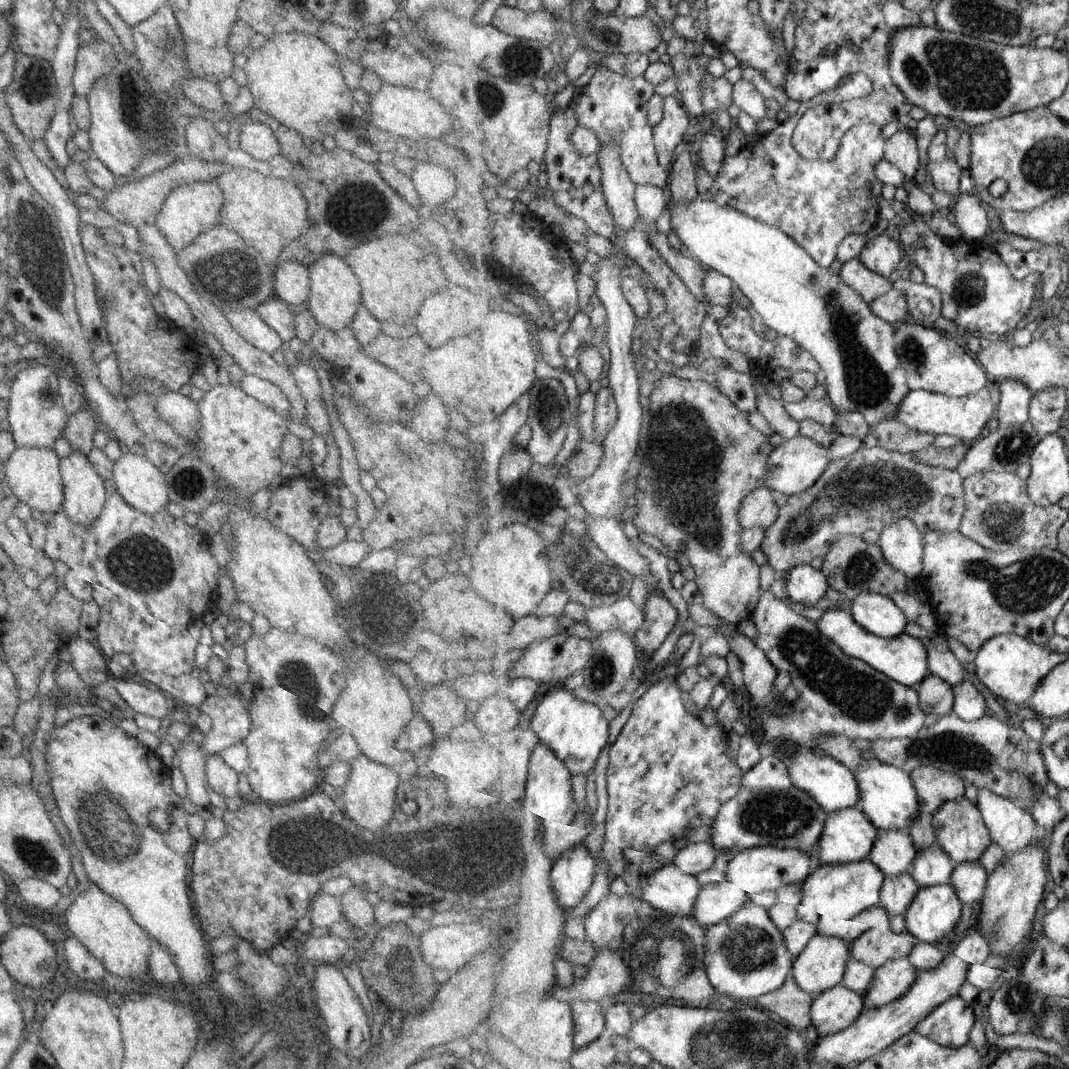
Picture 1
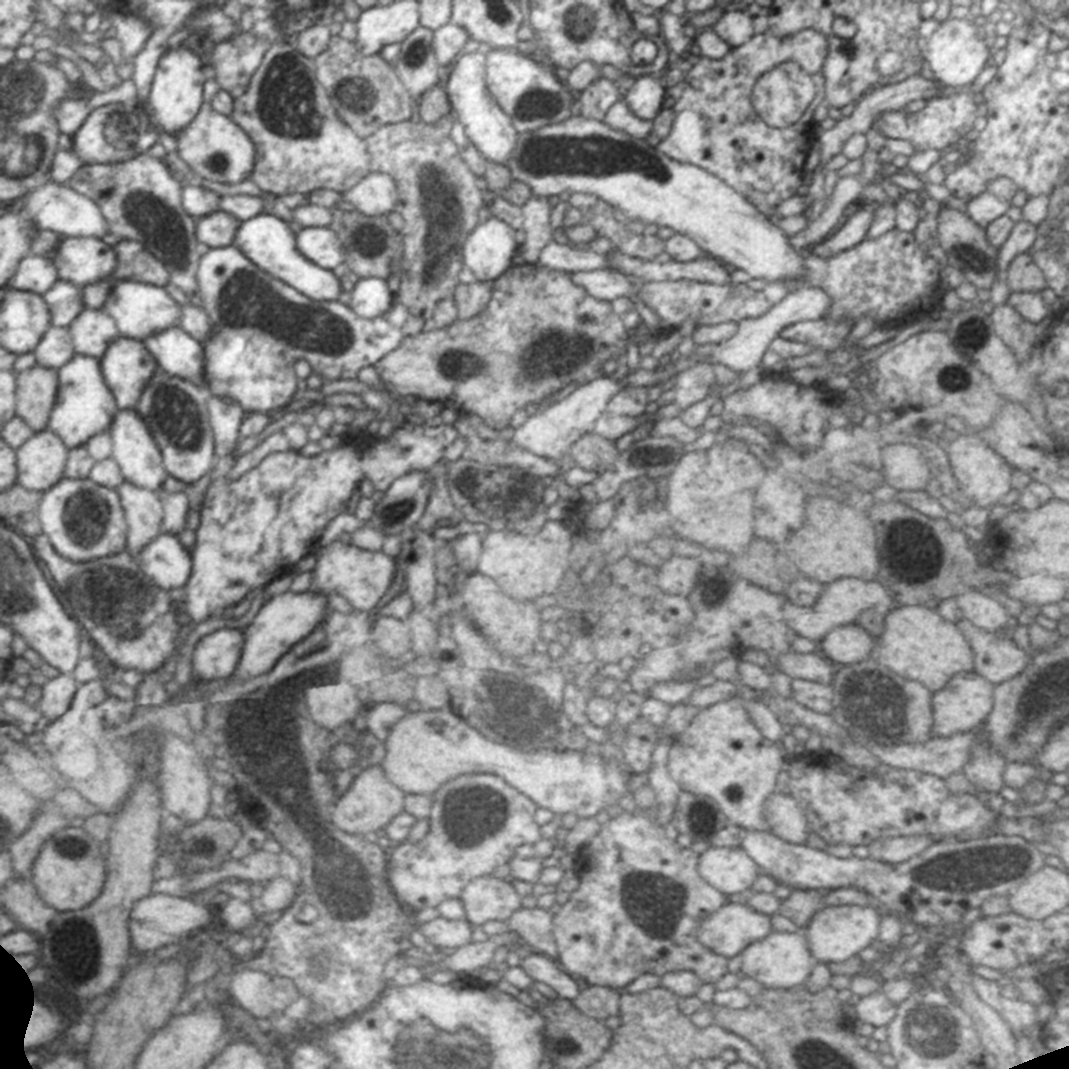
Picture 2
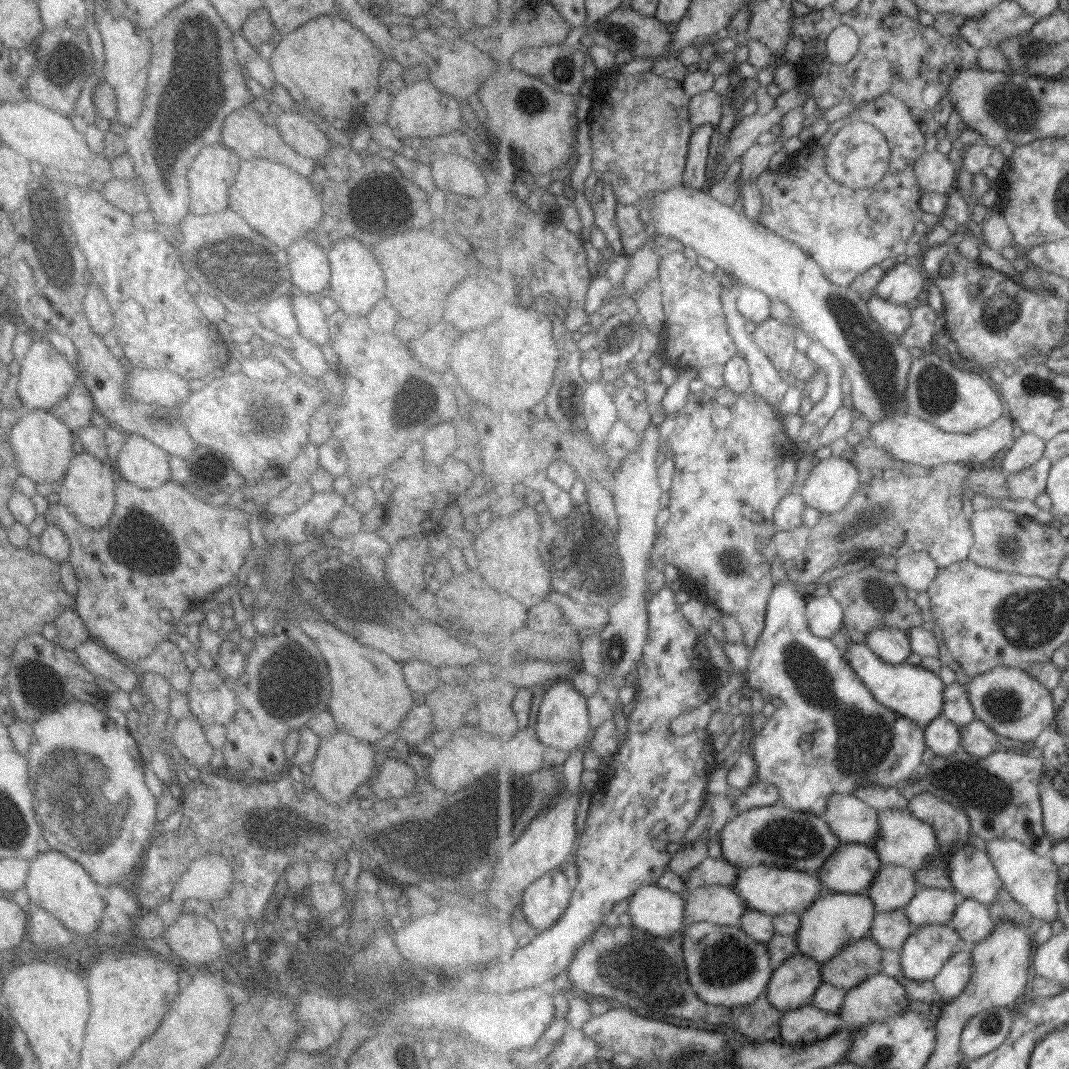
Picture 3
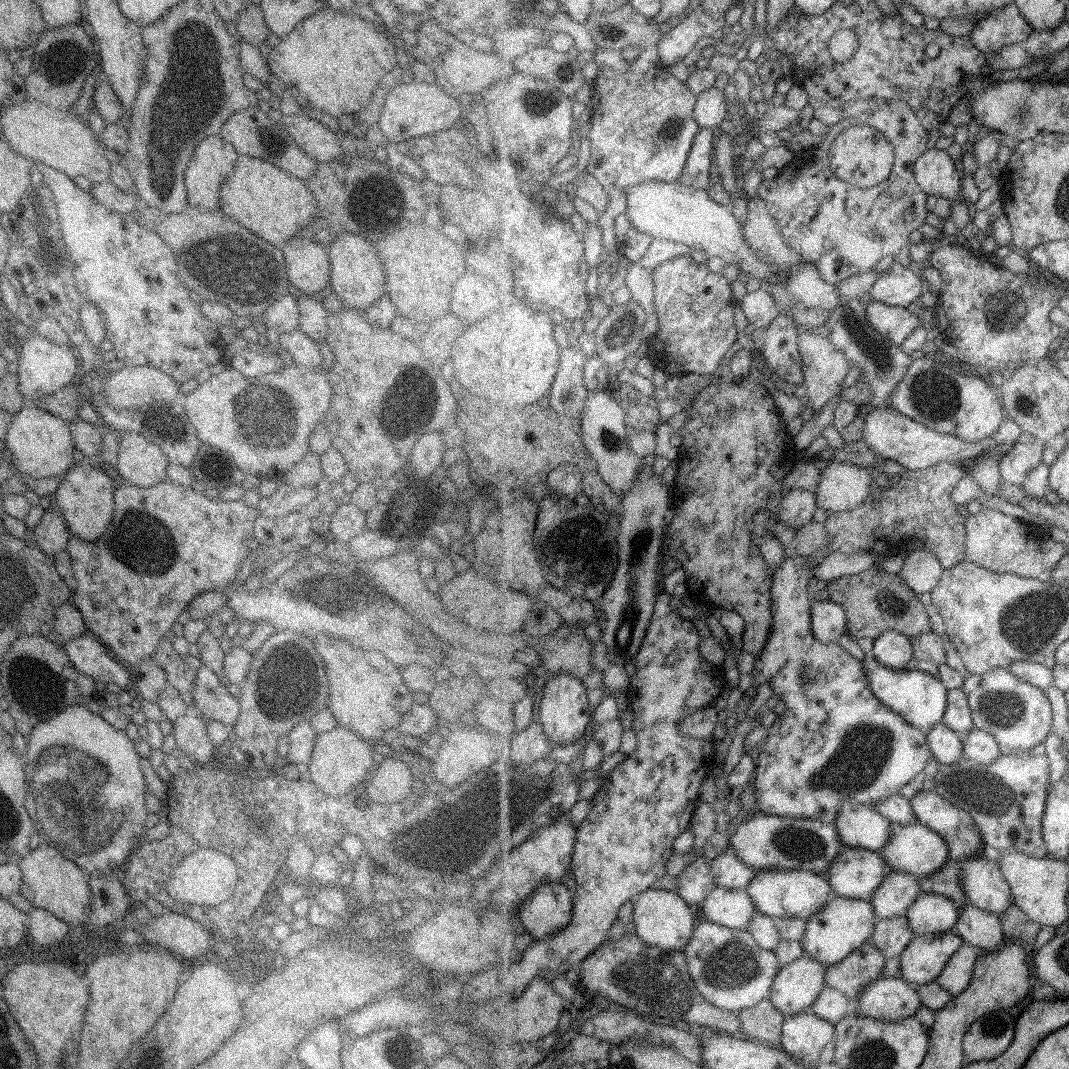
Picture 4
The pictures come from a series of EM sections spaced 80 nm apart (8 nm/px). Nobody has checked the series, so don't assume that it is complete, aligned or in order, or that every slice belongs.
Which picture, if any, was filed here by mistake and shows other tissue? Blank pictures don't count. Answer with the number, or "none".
none

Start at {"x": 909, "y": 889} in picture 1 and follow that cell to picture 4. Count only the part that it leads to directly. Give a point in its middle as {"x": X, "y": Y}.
{"x": 894, "y": 935}

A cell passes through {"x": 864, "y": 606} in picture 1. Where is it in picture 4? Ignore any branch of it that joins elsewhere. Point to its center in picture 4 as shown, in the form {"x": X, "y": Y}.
{"x": 894, "y": 650}

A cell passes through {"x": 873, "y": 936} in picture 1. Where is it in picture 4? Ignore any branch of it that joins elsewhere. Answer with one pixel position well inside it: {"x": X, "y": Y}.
{"x": 855, "y": 974}

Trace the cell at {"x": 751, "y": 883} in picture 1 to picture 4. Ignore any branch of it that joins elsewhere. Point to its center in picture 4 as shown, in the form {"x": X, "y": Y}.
{"x": 791, "y": 894}

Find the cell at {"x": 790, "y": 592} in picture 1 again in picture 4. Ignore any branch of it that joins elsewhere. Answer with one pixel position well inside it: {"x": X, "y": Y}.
{"x": 829, "y": 621}

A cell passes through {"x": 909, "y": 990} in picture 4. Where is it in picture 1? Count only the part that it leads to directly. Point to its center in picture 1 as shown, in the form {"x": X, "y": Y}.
{"x": 896, "y": 979}

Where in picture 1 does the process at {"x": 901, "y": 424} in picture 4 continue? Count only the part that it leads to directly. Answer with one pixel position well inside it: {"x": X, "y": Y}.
{"x": 964, "y": 418}

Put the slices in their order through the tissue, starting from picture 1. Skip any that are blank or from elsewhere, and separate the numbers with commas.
1, 2, 3, 4

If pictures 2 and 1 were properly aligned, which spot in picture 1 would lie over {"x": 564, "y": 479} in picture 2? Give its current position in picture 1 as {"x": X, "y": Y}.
{"x": 566, "y": 494}

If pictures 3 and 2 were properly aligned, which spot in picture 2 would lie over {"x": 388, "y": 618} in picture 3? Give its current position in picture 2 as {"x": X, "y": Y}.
{"x": 496, "y": 704}

